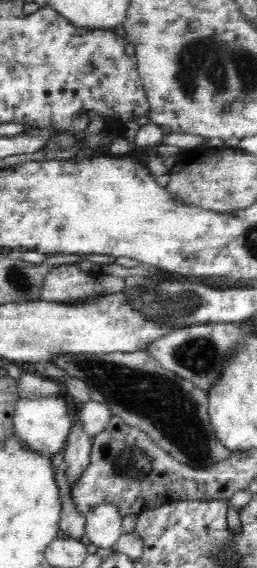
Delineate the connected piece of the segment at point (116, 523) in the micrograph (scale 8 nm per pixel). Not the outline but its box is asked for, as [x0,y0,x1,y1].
[86,502,122,548]

